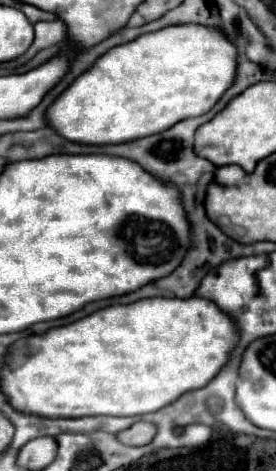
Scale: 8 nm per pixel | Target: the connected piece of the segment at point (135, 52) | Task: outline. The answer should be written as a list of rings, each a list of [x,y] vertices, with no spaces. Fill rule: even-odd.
[[[171,25],[155,33],[137,37],[131,43],[113,47],[105,59],[77,77],[49,107],[49,125],[69,141],[83,145],[127,143],[147,135],[163,133],[177,121],[205,115],[233,85],[237,75],[237,47],[217,27],[205,25]]]

